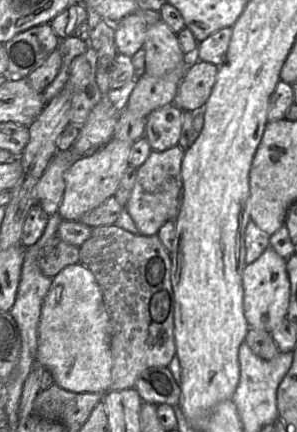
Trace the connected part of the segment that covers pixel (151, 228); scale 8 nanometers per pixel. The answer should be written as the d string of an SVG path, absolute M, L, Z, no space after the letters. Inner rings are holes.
M174 146L165 151L152 150L146 161L137 168L137 176L125 210L144 236L157 234L168 220L175 220L182 193L181 165L185 150Z

